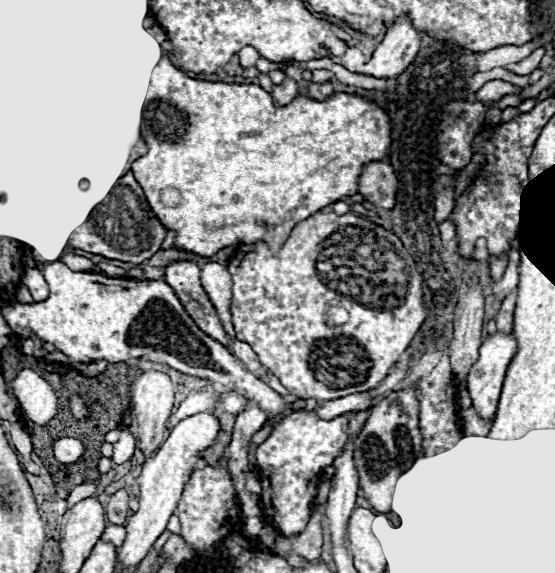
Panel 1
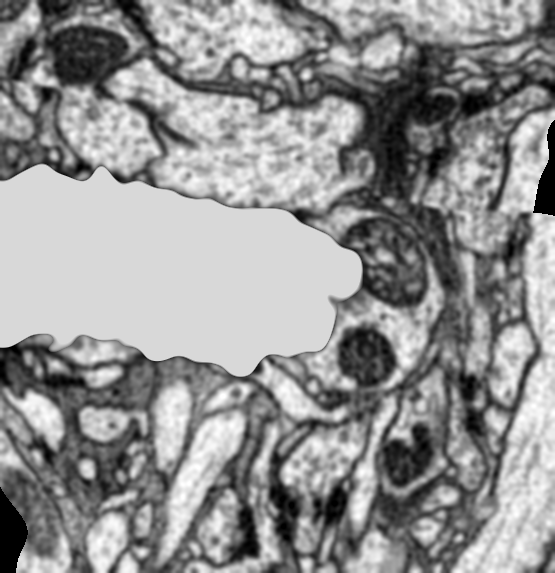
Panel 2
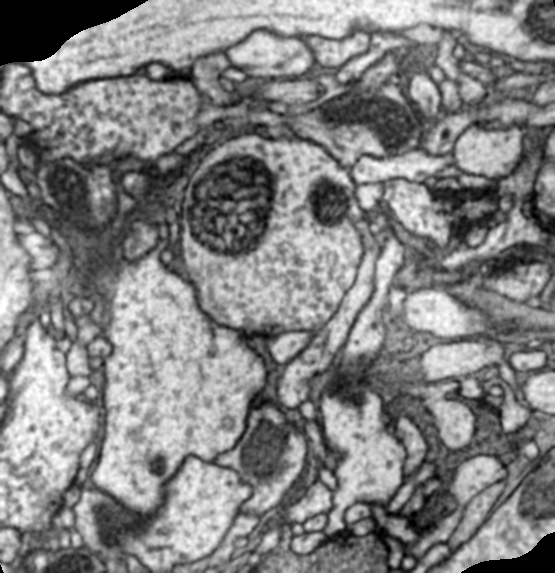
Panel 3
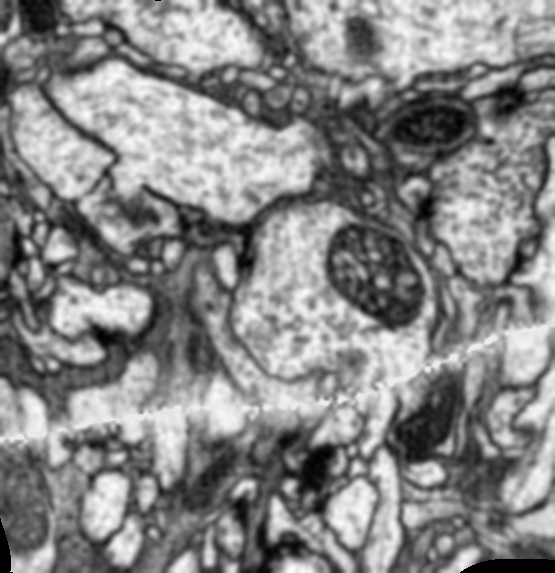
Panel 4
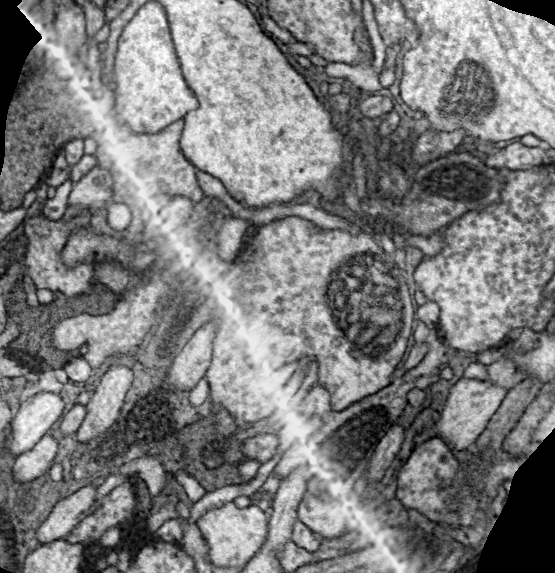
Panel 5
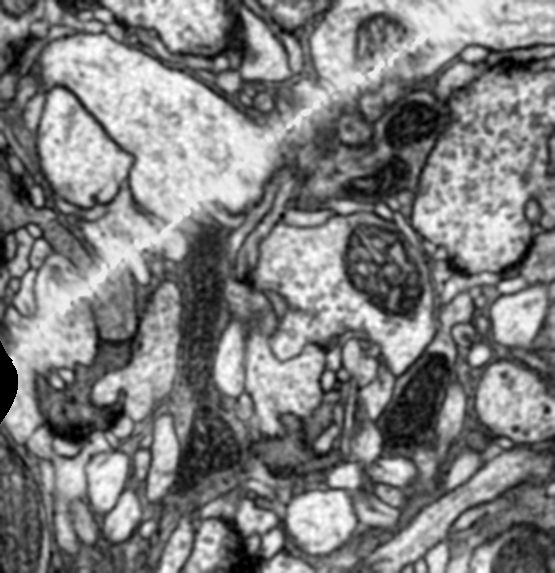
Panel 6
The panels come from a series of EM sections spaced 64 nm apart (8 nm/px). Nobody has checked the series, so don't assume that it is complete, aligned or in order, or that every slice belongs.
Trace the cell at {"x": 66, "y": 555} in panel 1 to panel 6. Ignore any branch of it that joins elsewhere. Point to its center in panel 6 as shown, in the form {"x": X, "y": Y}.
{"x": 107, "y": 474}

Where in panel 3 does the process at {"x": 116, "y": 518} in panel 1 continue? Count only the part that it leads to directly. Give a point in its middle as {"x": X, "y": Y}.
{"x": 529, "y": 360}

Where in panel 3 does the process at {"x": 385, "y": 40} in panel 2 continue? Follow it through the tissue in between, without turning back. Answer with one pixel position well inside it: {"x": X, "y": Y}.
{"x": 43, "y": 251}

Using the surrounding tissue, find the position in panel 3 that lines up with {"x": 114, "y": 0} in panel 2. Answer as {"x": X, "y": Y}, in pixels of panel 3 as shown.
{"x": 56, "y": 519}

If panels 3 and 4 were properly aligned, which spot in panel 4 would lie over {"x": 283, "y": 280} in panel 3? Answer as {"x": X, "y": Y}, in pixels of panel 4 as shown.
{"x": 287, "y": 297}

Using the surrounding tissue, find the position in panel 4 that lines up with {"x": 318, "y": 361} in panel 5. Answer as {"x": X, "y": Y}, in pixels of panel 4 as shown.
{"x": 363, "y": 347}

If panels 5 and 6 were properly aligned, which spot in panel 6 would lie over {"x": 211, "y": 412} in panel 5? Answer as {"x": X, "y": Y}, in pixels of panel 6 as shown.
{"x": 263, "y": 417}

